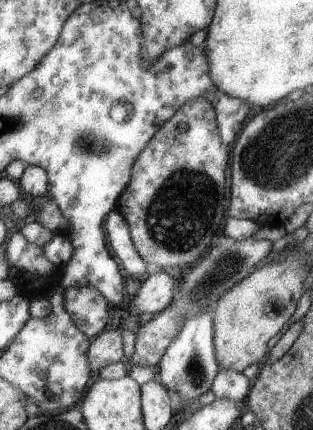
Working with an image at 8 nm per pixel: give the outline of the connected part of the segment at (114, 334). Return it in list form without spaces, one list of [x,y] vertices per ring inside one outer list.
[[[122,328],[103,330],[94,337],[88,350],[89,363],[92,370],[103,369],[105,366],[117,363],[124,358],[122,345]]]

